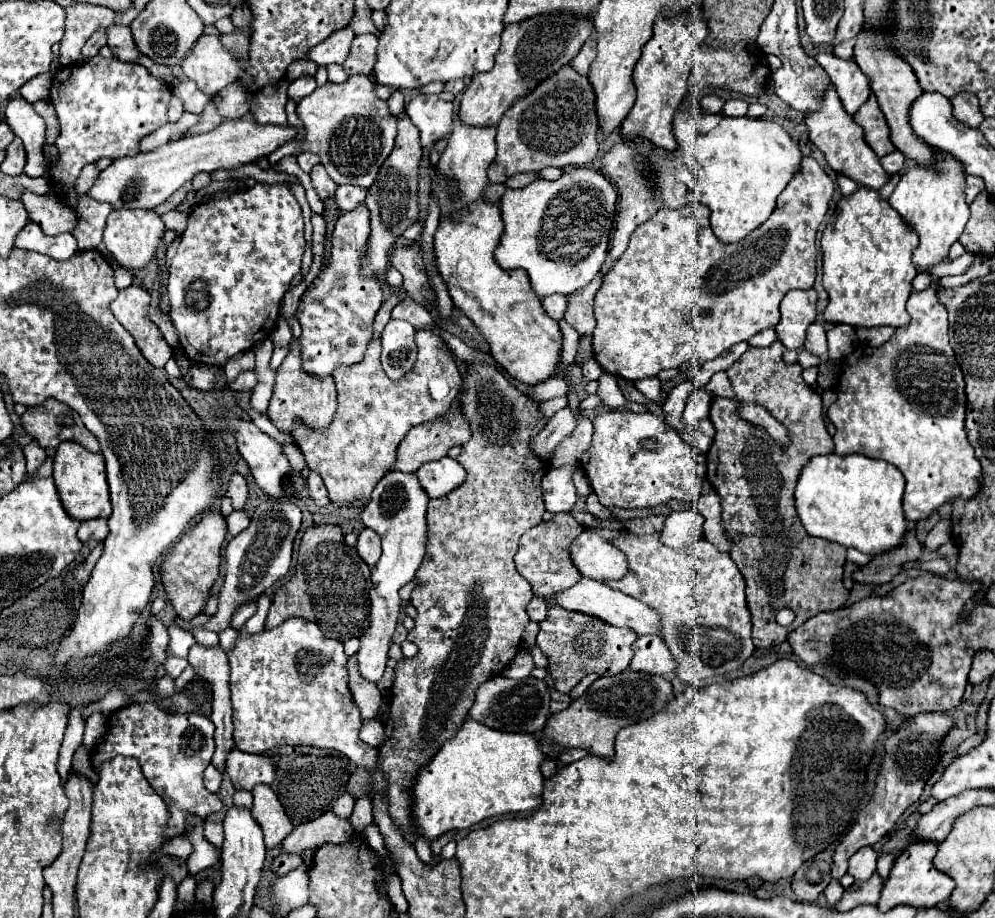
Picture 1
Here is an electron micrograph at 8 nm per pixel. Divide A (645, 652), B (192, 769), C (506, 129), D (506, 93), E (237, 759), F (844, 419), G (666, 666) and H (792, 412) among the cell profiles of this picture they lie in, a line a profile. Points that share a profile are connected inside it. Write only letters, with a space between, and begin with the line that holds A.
A G
B
C
D
E
F
H

